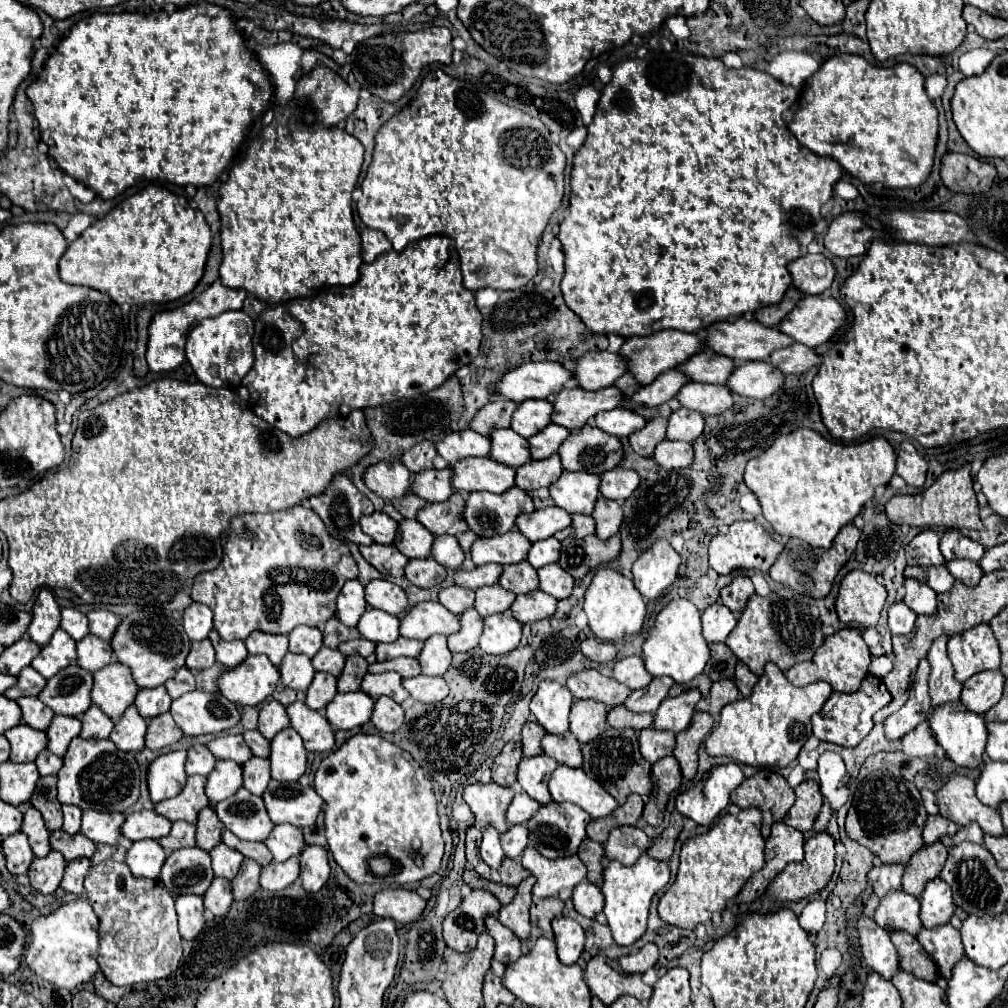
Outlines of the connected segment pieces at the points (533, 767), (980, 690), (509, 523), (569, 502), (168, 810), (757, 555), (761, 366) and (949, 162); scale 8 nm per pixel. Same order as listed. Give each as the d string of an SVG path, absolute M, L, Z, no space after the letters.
M541 754L541 756L533 756L533 758L523 758L519 764L519 772L517 772L517 782L519 786L539 804L549 804L551 802L551 794L549 794L549 778L553 776L555 768L559 768L559 764Z
M993 670L979 672L963 684L961 702L969 712L985 714L1001 700L1003 684L1005 678L1001 676L1001 672L993 672Z
M517 486L503 496L471 492L467 498L465 520L479 536L497 536L513 530L519 514L529 514L533 510L533 500Z
M563 472L557 484L551 484L553 502L569 514L591 514L599 498L599 474Z
M189 776L183 792L171 800L155 804L155 810L171 820L185 820L189 824L197 824L199 812L205 806L209 806L205 784L207 784L205 776Z
M733 522L729 526L729 534L717 534L709 544L709 566L717 574L731 574L743 568L755 568L761 572L769 572L779 554L783 552L783 544L773 540L769 532L757 522Z
M741 362L727 380L727 386L747 398L769 398L785 384L785 374L769 362Z
M949 152L941 162L943 184L953 194L977 194L987 192L993 184L997 170L993 164L981 162L967 154Z

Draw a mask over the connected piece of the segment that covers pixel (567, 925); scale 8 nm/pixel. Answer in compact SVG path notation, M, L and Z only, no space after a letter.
M555 918L553 934L555 934L559 960L563 964L575 964L583 952L583 944L585 944L583 928L571 918Z

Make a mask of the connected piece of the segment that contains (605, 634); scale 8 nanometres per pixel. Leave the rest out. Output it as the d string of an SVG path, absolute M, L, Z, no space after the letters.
M599 568L585 594L585 614L589 618L589 628L599 640L615 642L625 636L635 636L641 632L647 606L639 590L635 588L633 580L625 578L621 572L615 572L611 568Z

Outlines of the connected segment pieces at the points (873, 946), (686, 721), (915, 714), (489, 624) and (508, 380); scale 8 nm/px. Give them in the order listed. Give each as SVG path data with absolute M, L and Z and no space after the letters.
M861 916L857 922L859 940L861 940L861 952L867 962L867 966L881 974L885 980L891 980L899 970L899 954L897 948L891 942L891 936L887 930L879 928L873 918Z
M687 690L677 698L667 696L655 712L653 728L655 730L669 730L673 734L683 732L691 724L691 716L693 716L695 704L699 700L701 700L699 690Z
M921 660L917 674L913 678L911 684L911 692L909 692L909 700L905 702L905 706L891 714L885 720L885 738L887 740L901 740L905 734L909 734L911 730L915 730L921 722L925 722L929 718L931 708L931 700L929 700L929 692L927 692L927 672L929 672L929 664L927 660Z
M511 612L485 618L485 630L479 640L479 648L487 654L507 654L521 644L523 626Z
M525 362L507 372L495 390L519 404L523 400L547 398L551 392L561 392L571 378L573 372L559 362Z

